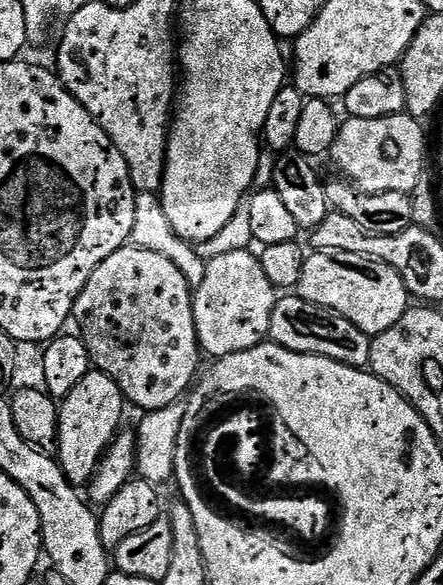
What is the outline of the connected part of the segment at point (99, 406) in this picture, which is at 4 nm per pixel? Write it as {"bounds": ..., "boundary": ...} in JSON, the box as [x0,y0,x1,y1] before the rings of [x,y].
{"bounds":[58,371,126,487],"boundary":[[[93,371],[70,391],[59,402],[60,410],[60,448],[58,460],[66,479],[70,484],[77,487],[84,487],[96,474],[96,468],[108,452],[117,433],[121,432],[120,420],[124,417],[126,402],[118,383],[110,379],[110,375]]]}

